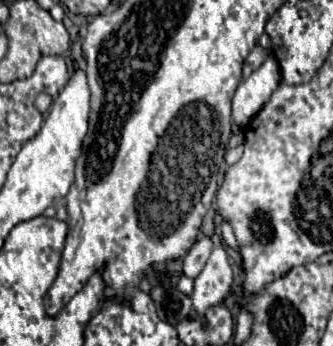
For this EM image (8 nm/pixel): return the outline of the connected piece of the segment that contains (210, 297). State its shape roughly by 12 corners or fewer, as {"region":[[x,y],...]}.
{"region":[[213,232],[213,252],[191,296],[201,324],[205,310],[233,286],[225,246]]}

